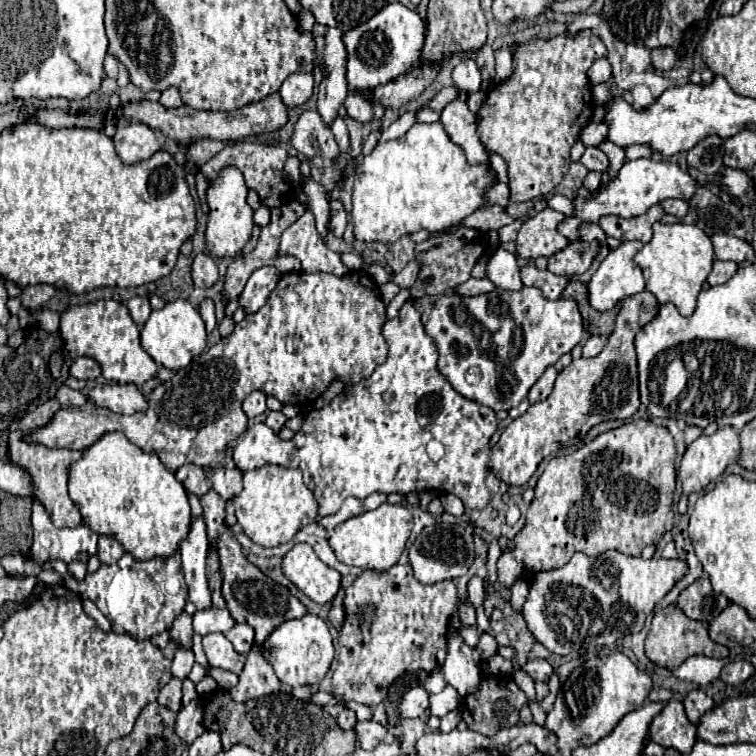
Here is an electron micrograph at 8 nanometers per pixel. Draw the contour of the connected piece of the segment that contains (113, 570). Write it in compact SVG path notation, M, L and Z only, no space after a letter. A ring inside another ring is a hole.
M178 551L166 559L154 557L144 563L136 561L132 555L126 555L126 557L122 557L120 565L118 563L100 565L100 569L96 573L88 573L82 581L72 577L72 573L68 571L68 565L64 561L46 561L46 563L42 563L42 569L56 571L68 589L78 593L82 599L94 601L98 605L98 609L112 621L114 633L128 633L134 639L148 639L148 637L158 635L164 629L168 629L172 625L172 621L182 613L186 597L188 597L188 591L186 591L186 585L182 579ZM172 575L176 575L182 583L180 593L176 593L176 595L170 595L164 589L166 579ZM118 617L122 617L122 619L118 619ZM160 617L162 617L162 621L160 621Z

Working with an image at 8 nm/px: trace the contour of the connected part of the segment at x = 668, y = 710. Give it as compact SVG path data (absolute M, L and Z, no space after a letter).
M670 699L664 709L652 719L646 743L658 743L662 747L678 749L680 753L688 753L696 743L696 725L692 725L684 713L680 701Z

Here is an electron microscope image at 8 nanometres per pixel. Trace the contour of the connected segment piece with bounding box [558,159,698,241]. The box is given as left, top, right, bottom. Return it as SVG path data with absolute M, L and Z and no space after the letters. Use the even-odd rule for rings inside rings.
M636 159L624 163L620 173L616 175L614 181L608 181L608 185L600 191L596 191L594 199L584 201L576 199L574 201L574 217L568 217L558 225L560 233L566 235L570 241L578 239L578 225L584 221L596 223L602 215L618 215L618 217L636 217L646 213L652 205L662 203L668 197L684 199L690 201L696 195L696 185L698 181L688 173L682 171L676 163L672 161L652 161L652 159Z

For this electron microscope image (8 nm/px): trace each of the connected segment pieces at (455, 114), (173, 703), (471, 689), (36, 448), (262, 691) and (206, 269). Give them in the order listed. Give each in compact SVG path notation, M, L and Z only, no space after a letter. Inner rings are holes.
M462 97L444 107L440 121L450 139L464 149L464 155L470 165L490 165L488 153L484 151L476 135L476 115L468 109Z
M172 677L170 683L162 687L158 703L164 707L170 707L172 711L180 711L180 707L182 707L180 699L182 699L182 679Z
M452 629L447 634L447 656L442 673L446 683L450 683L464 699L468 693L476 693L476 689L480 689L482 665L478 651L466 645L460 631L462 629Z
M12 431L10 433L10 459L12 463L26 467L34 479L34 497L48 509L52 515L52 521L56 527L76 527L82 523L82 515L78 507L68 497L68 475L66 469L70 463L74 463L82 453L70 451L70 449L46 449L42 445L30 445L22 441L24 431Z
M254 645L246 657L244 669L240 673L240 683L230 689L228 693L232 695L234 701L248 701L254 697L262 697L262 695L270 695L274 691L278 691L280 681L272 669L272 665L268 665L268 661L264 659L264 655L260 653L260 647Z
M198 253L198 255L194 257L190 275L192 275L196 287L208 289L208 287L218 279L218 267L216 267L212 255L208 255L208 253Z

